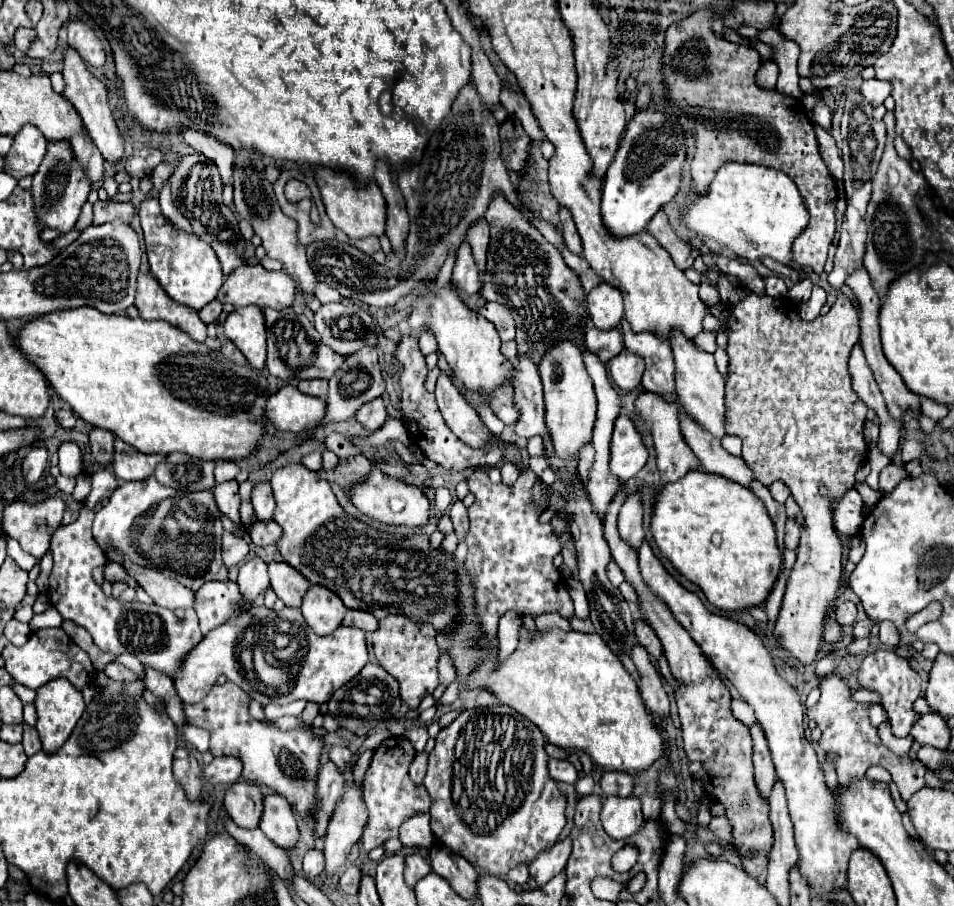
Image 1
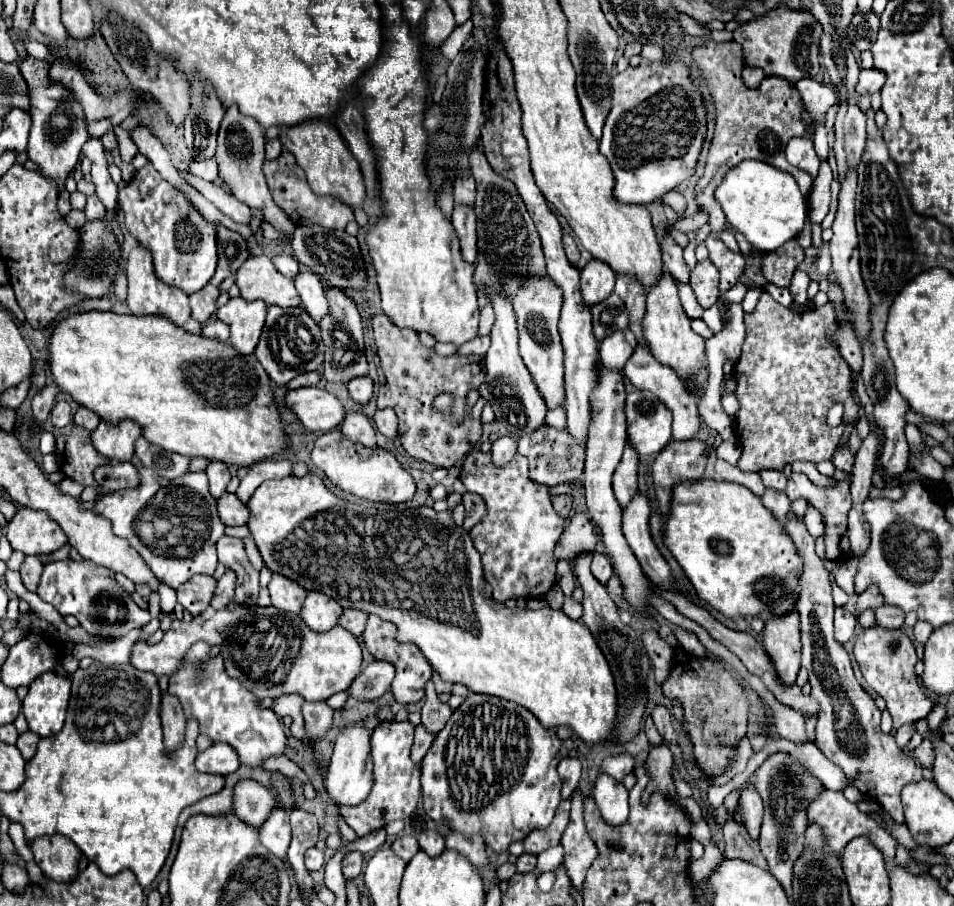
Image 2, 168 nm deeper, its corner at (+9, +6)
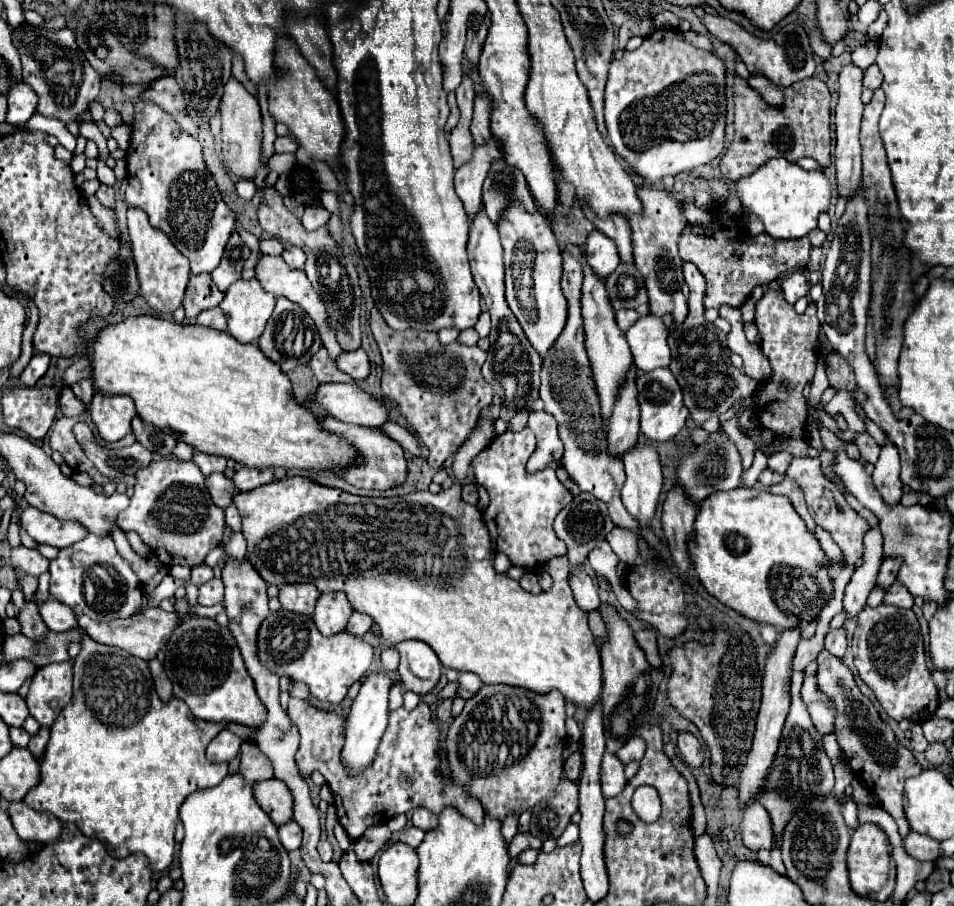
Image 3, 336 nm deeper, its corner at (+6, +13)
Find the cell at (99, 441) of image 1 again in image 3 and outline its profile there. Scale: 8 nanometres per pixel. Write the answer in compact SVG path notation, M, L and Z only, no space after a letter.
M82 379L80 383L72 383L70 389L74 391L74 395L78 399L82 399L84 403L90 403L90 399L94 395L94 381L92 379Z

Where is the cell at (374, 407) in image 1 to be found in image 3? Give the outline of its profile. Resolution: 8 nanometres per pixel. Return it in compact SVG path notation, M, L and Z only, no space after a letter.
M356 349L356 351L342 351L336 357L336 365L340 371L344 371L346 375L350 375L354 381L364 381L370 373L370 363L368 363L368 355L364 353L364 349Z

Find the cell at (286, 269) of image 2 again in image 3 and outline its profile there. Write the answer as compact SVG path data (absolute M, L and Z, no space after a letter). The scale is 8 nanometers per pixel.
M272 237L260 239L258 247L260 247L260 253L264 253L264 255L280 255L282 249L284 249L284 245L278 239L272 239Z

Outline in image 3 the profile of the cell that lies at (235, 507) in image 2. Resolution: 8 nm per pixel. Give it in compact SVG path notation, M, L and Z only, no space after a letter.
M216 473L216 475L208 475L206 477L206 487L208 487L208 493L212 497L212 501L218 505L218 507L228 507L234 499L234 495L238 493L236 485L232 483L232 479L224 477L222 473Z

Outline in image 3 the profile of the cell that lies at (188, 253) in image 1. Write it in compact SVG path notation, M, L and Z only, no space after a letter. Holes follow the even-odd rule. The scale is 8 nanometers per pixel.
M138 101L134 105L132 139L126 151L126 167L126 203L138 205L146 211L152 227L164 231L190 261L192 273L212 273L220 265L224 247L236 229L238 215L224 203L220 189L204 163L204 147L198 137L180 131L178 123L156 103ZM172 205L174 229L168 221Z

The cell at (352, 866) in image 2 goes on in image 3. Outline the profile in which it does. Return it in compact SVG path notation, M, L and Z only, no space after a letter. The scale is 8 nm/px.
M384 823L372 825L358 841L354 841L354 851L362 861L370 861L384 847L384 843L390 841L390 837L392 833Z

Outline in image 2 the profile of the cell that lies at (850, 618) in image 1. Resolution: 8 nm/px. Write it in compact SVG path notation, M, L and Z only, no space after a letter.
M843 606L835 608L835 638L837 638L837 642L845 644L853 636L855 624L857 624L857 618L851 612L847 612Z

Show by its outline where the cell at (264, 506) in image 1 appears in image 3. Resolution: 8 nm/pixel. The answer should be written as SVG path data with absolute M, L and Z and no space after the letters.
M242 467L240 471L236 471L236 475L232 479L240 491L250 491L250 489L256 489L256 487L262 487L262 485L274 481L274 475L272 475L272 469Z

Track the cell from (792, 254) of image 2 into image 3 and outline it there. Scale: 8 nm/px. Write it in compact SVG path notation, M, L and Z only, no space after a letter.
M712 177L708 185L710 185L710 195L714 197L718 207L712 209L708 223L688 223L678 243L682 261L694 263L706 279L706 297L704 297L706 309L710 307L718 309L722 305L736 309L750 297L756 285L768 285L780 273L806 267L812 249L808 237L792 241L772 239L768 233L748 237L746 229L740 225L742 221L738 217L730 217L728 211L724 209L724 201L732 191L728 187L728 181L724 177Z

